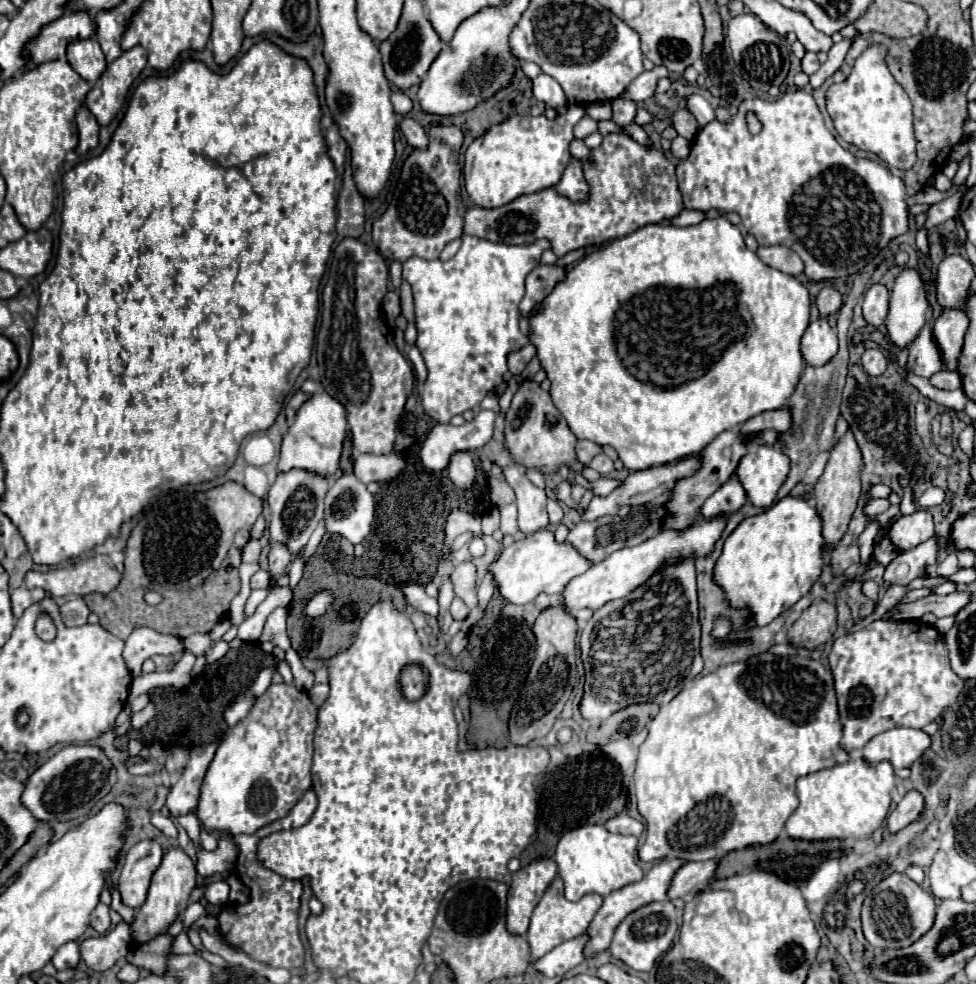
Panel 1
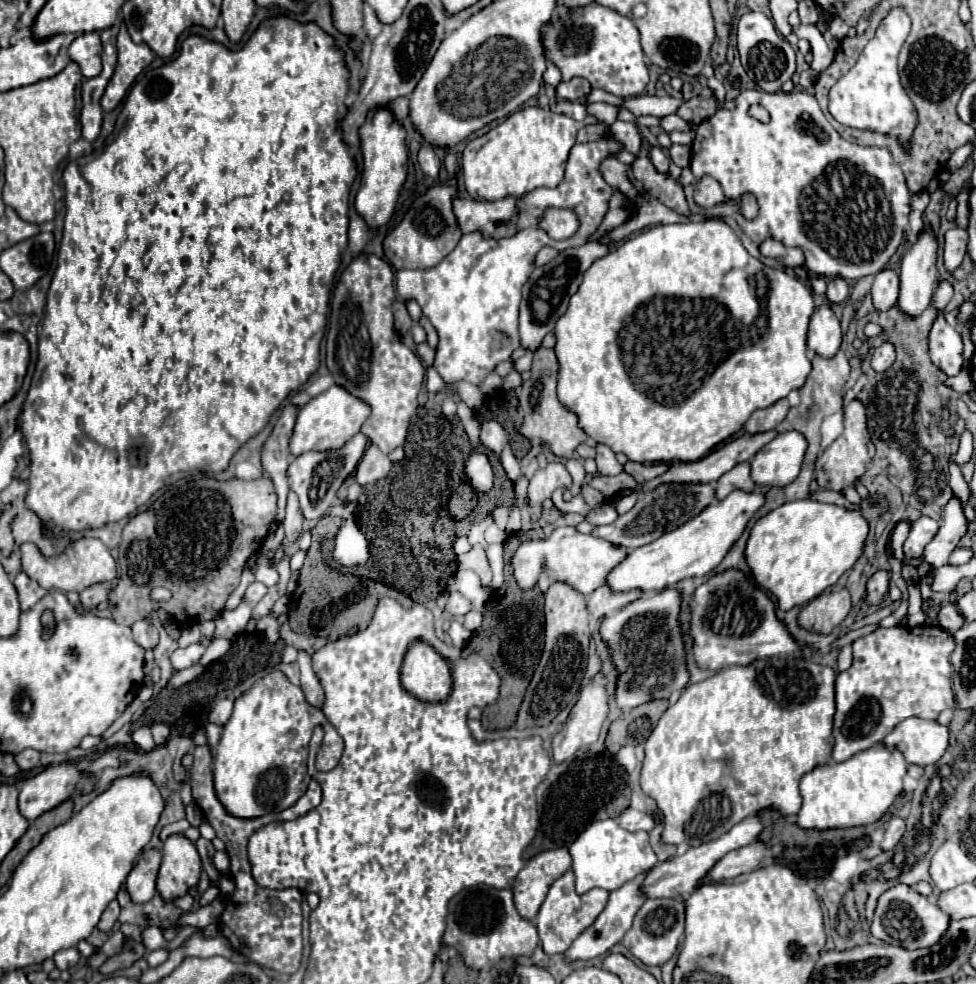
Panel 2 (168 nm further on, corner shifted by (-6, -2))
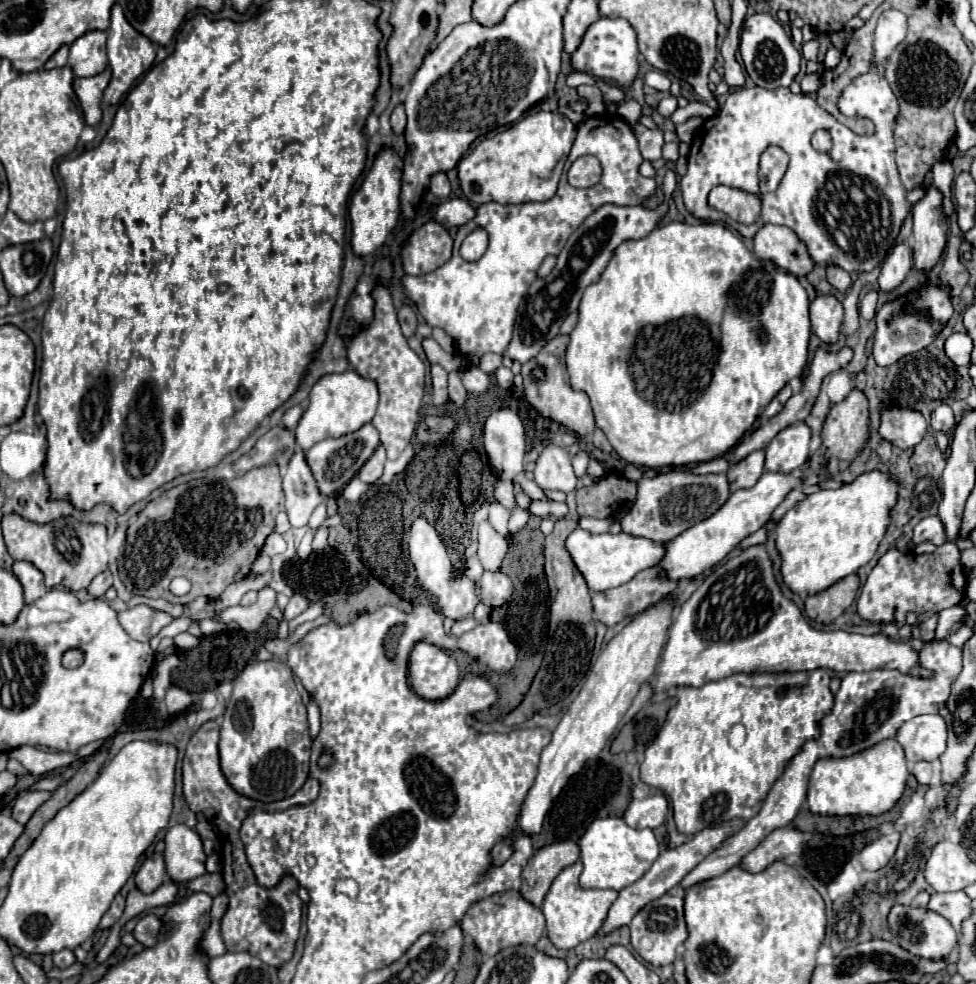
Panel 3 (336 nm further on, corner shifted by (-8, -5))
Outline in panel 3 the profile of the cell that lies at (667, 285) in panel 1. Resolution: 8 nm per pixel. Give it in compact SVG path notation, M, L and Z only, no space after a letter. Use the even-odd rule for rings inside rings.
M674 221L664 227L656 227L644 239L626 241L624 245L616 247L616 251L614 251L612 259L608 261L600 279L584 291L584 297L582 297L580 309L578 309L578 323L576 323L574 331L570 333L570 343L566 347L566 367L568 367L572 389L584 391L590 397L596 427L600 427L604 431L604 435L608 437L612 449L620 455L620 459L624 459L626 463L632 463L632 465L640 465L640 467L686 467L686 465L696 465L702 461L712 461L716 457L722 457L754 425L756 417L772 401L772 397L776 397L776 393L790 379L802 375L802 371L808 363L808 339L810 339L810 321L808 321L810 299L808 299L808 293L792 273L786 273L786 271L780 271L774 267L774 275L770 275L772 283L768 283L766 275L768 273L764 269L764 263L760 259L754 259L754 255L746 249L746 245L730 229L726 229L724 225L718 225L718 223L688 225L688 223ZM750 269L752 269L752 275L764 275L764 285L758 283L754 287L756 291L762 291L764 297L754 297L754 293L750 293L750 287L746 285ZM736 285L738 285L736 299L732 299L730 291Z

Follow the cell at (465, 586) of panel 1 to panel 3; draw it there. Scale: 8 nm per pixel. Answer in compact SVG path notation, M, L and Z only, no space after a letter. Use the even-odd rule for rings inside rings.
M490 523L478 527L478 559L486 571L500 571L502 559L508 551L508 541L504 535L496 533Z

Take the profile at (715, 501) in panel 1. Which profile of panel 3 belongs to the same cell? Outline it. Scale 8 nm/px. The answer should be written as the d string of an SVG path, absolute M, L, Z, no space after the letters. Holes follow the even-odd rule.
M754 451L750 453L744 461L732 465L728 469L728 483L732 491L738 489L750 489L756 485L760 475L764 473L764 451Z

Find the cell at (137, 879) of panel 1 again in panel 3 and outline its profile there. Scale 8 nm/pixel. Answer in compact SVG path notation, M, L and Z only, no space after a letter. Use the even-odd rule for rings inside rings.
M154 853L140 865L140 869L134 875L134 883L136 889L140 889L142 893L154 893L164 883L164 877L166 877L164 857L160 853Z

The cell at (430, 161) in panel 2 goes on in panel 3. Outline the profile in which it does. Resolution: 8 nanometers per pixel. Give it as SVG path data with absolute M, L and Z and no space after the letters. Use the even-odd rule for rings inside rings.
M444 171L434 173L434 175L430 177L430 191L432 191L436 197L440 197L440 199L446 199L446 197L448 197L448 193L450 193L450 181L448 181L448 177L446 177Z

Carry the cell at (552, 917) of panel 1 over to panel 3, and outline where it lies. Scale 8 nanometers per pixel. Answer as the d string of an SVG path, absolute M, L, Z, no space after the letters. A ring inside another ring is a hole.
M574 863L566 867L554 881L552 887L542 903L542 913L546 917L546 931L548 939L554 943L558 949L574 949L582 941L590 939L606 919L606 913L614 899L618 897L616 891L610 889L580 889L578 885L578 875L582 873L582 863Z

